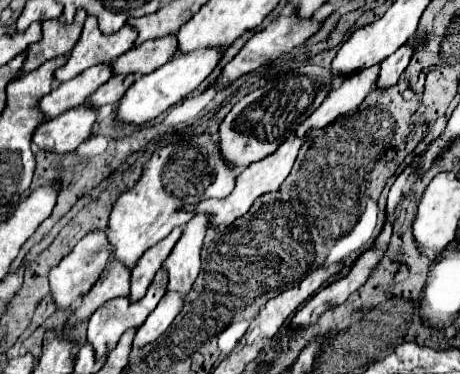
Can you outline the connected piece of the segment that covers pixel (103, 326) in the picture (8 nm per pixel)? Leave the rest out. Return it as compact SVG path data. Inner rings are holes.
M160 269L160 271L156 273L156 277L154 277L154 281L152 281L152 285L150 285L150 289L148 289L148 293L146 293L140 301L128 303L126 297L118 297L118 299L112 299L112 301L104 303L102 307L98 307L98 311L96 311L96 313L90 317L90 321L88 321L88 343L94 347L96 357L108 355L108 353L116 347L116 343L118 343L118 339L122 337L124 331L136 329L136 327L140 327L140 323L144 323L146 315L148 315L150 311L154 311L154 307L158 305L158 301L164 297L164 293L166 293L166 283L168 283L168 275L166 275L164 269Z

